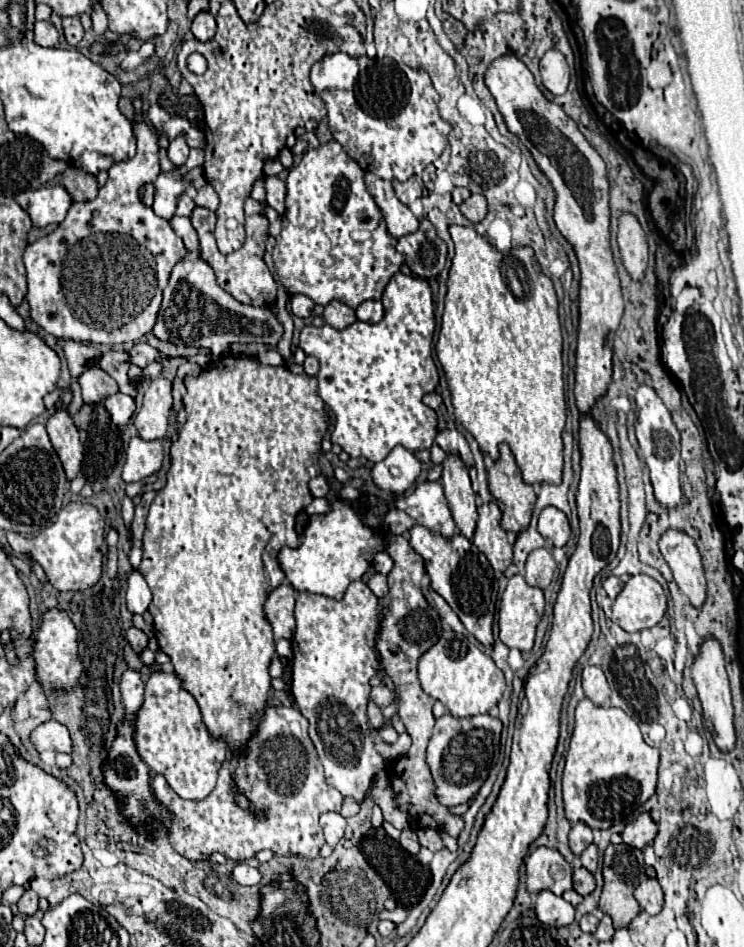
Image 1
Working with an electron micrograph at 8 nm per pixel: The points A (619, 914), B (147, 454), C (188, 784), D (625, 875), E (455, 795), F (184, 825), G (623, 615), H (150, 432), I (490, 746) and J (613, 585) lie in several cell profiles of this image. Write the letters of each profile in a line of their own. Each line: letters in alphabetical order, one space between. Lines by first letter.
A D
B
C
E I
F
G
H
J

